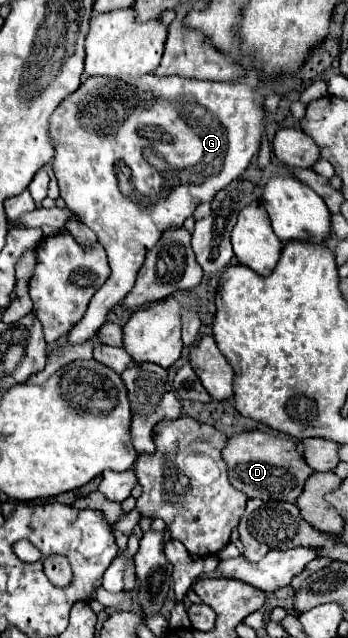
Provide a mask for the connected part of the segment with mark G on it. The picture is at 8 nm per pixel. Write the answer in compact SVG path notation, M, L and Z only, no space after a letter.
M144 75L140 79L116 79L116 77L88 77L78 91L74 91L70 97L66 97L58 109L54 111L54 115L50 117L50 133L56 145L56 155L52 159L52 167L54 167L54 177L58 179L58 187L60 187L60 197L66 201L66 207L70 211L74 211L82 223L86 223L100 239L100 245L106 249L108 255L108 265L112 269L108 281L94 293L86 315L72 327L72 331L68 333L68 343L70 345L82 345L88 339L92 339L98 329L106 323L106 317L110 313L110 309L122 301L128 291L134 287L136 275L144 263L146 253L156 245L156 241L160 239L162 231L166 231L166 227L180 227L196 209L198 203L204 201L212 201L214 195L224 189L232 179L240 177L244 173L244 169L250 165L252 157L260 151L260 141L266 133L266 109L262 105L262 101L254 99L254 89L246 83L220 83L220 81L198 81L198 79L186 79L186 77L154 77L154 75Z

